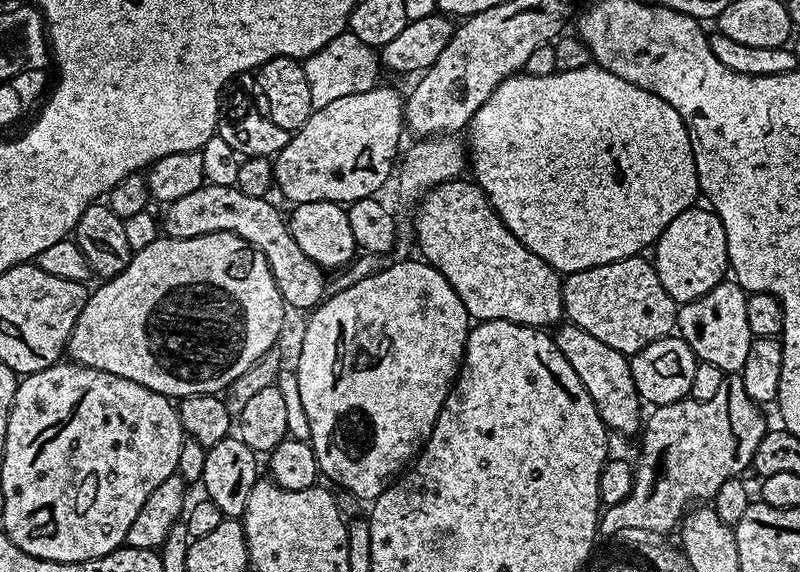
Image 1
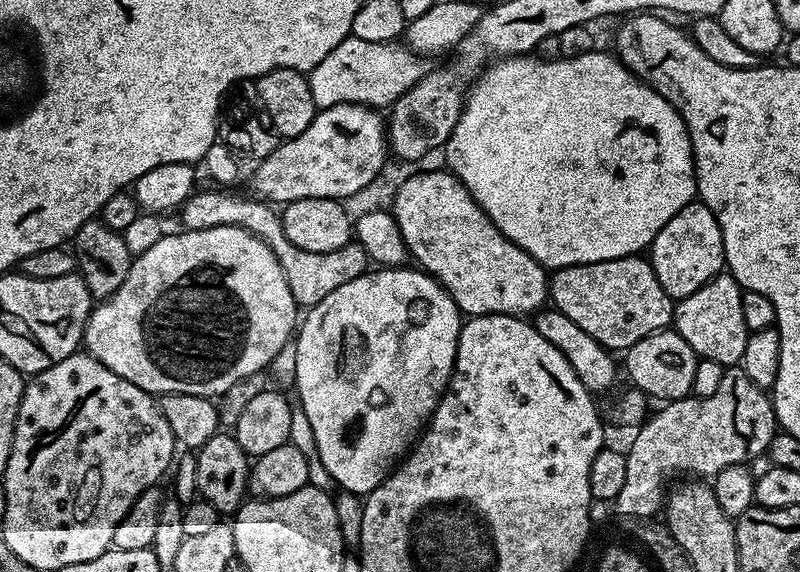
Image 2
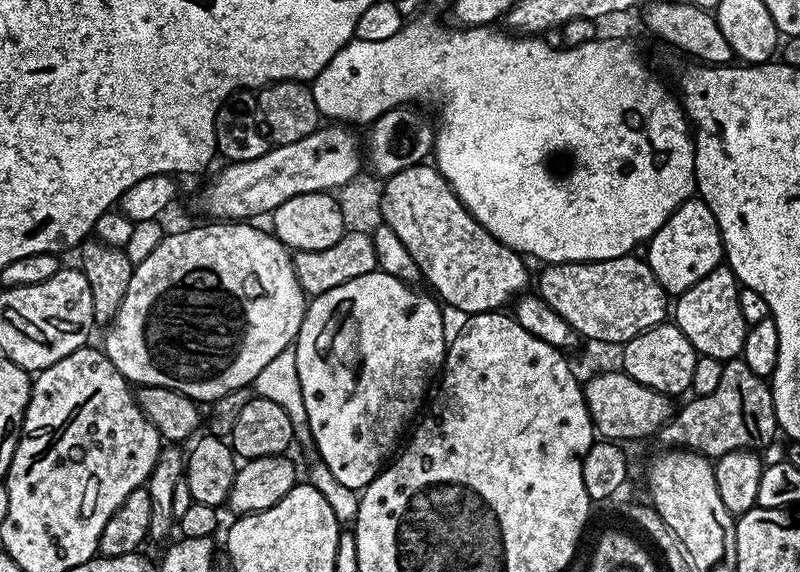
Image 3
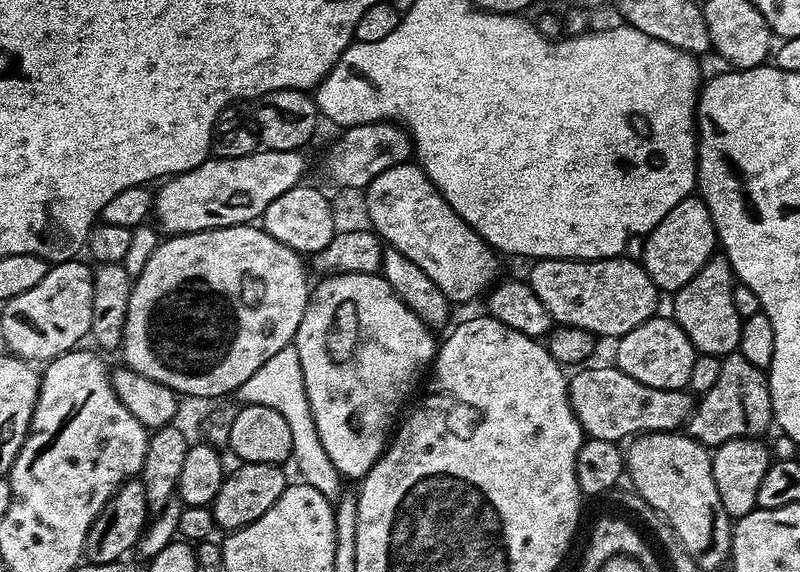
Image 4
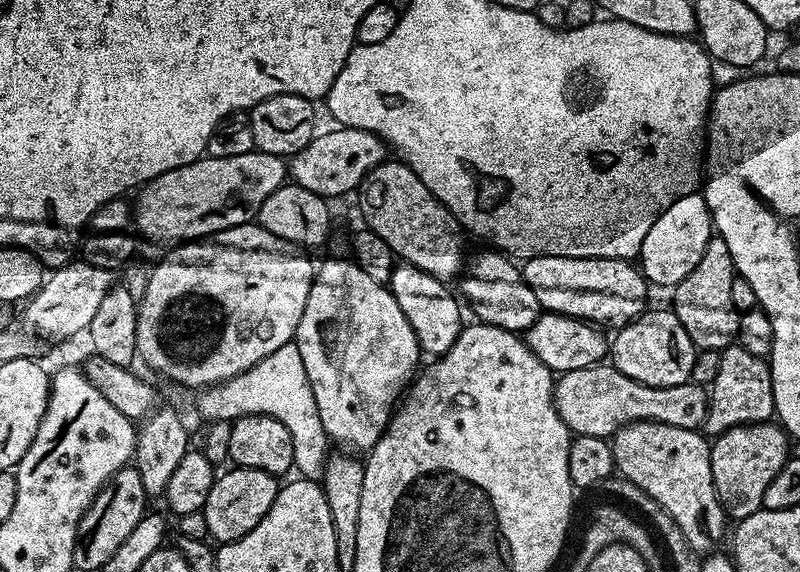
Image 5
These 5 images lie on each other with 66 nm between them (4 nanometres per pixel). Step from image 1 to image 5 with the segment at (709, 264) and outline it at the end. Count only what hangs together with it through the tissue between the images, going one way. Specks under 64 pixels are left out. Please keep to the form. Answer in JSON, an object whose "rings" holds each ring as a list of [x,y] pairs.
{"rings":[[[699,191],[691,192],[665,208],[660,216],[646,230],[646,238],[642,238],[638,267],[644,273],[644,279],[649,285],[660,288],[675,289],[677,284],[702,262],[702,254],[706,254],[706,246],[714,235],[712,215],[706,206],[703,195]]]}

